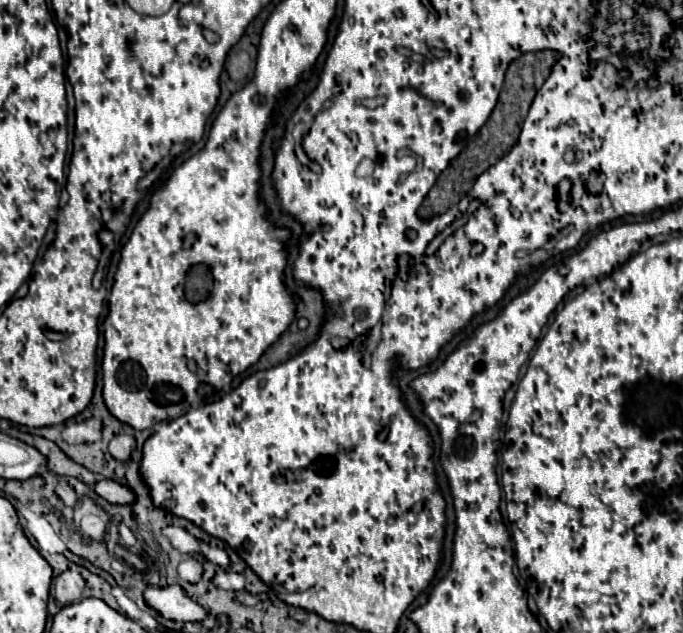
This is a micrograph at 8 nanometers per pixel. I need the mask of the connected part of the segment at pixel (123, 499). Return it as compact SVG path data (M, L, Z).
M112 479L96 481L94 491L96 491L96 495L100 495L102 499L106 499L108 503L122 503L122 505L124 505L124 503L132 503L132 501L134 501L134 493L132 493L128 487L120 485L120 483L112 481Z

